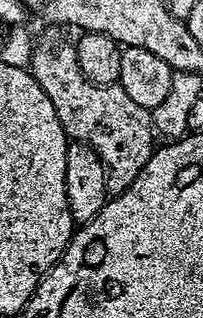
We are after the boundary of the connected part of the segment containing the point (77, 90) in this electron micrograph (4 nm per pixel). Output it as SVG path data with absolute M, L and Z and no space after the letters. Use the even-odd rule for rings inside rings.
M45 30L49 31L43 32L41 39L39 35L33 44L31 70L35 81L39 81L39 89L51 100L55 117L59 117L59 125L63 125L66 136L72 142L91 145L91 149L99 153L99 161L103 161L107 173L110 196L121 195L131 181L143 173L143 165L153 156L155 132L150 108L131 101L117 83L95 85L87 81L83 69L79 69L76 46L57 32L60 30Z

